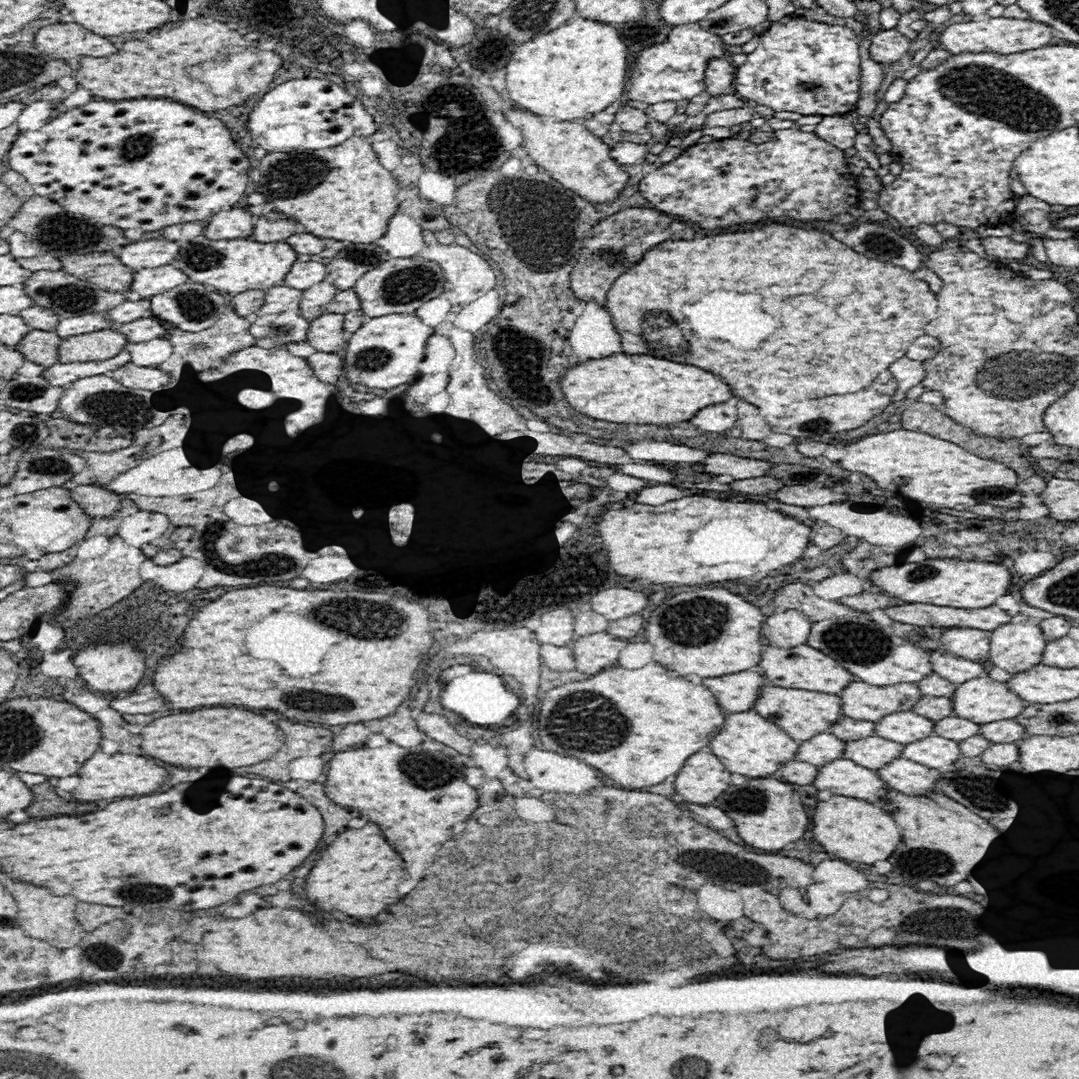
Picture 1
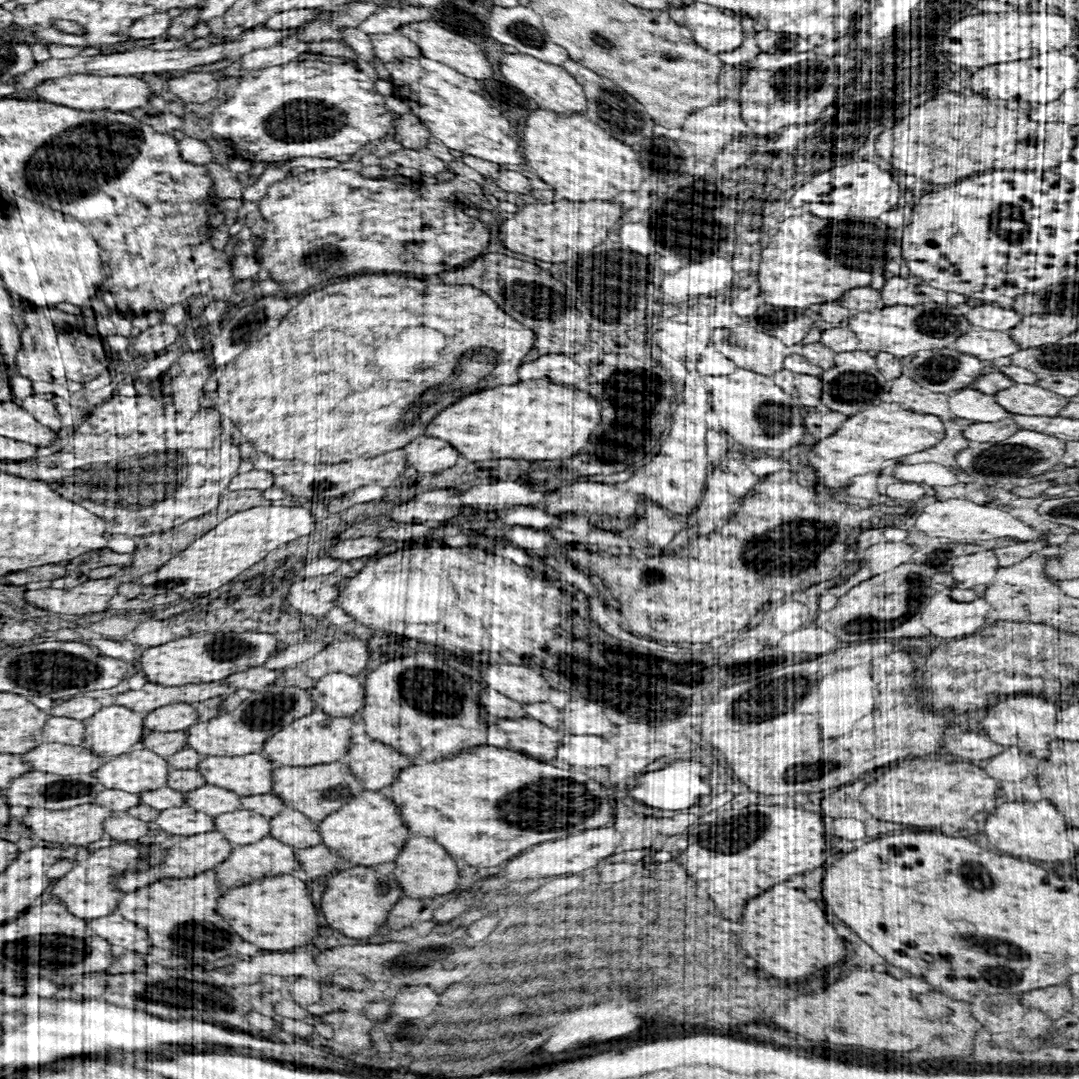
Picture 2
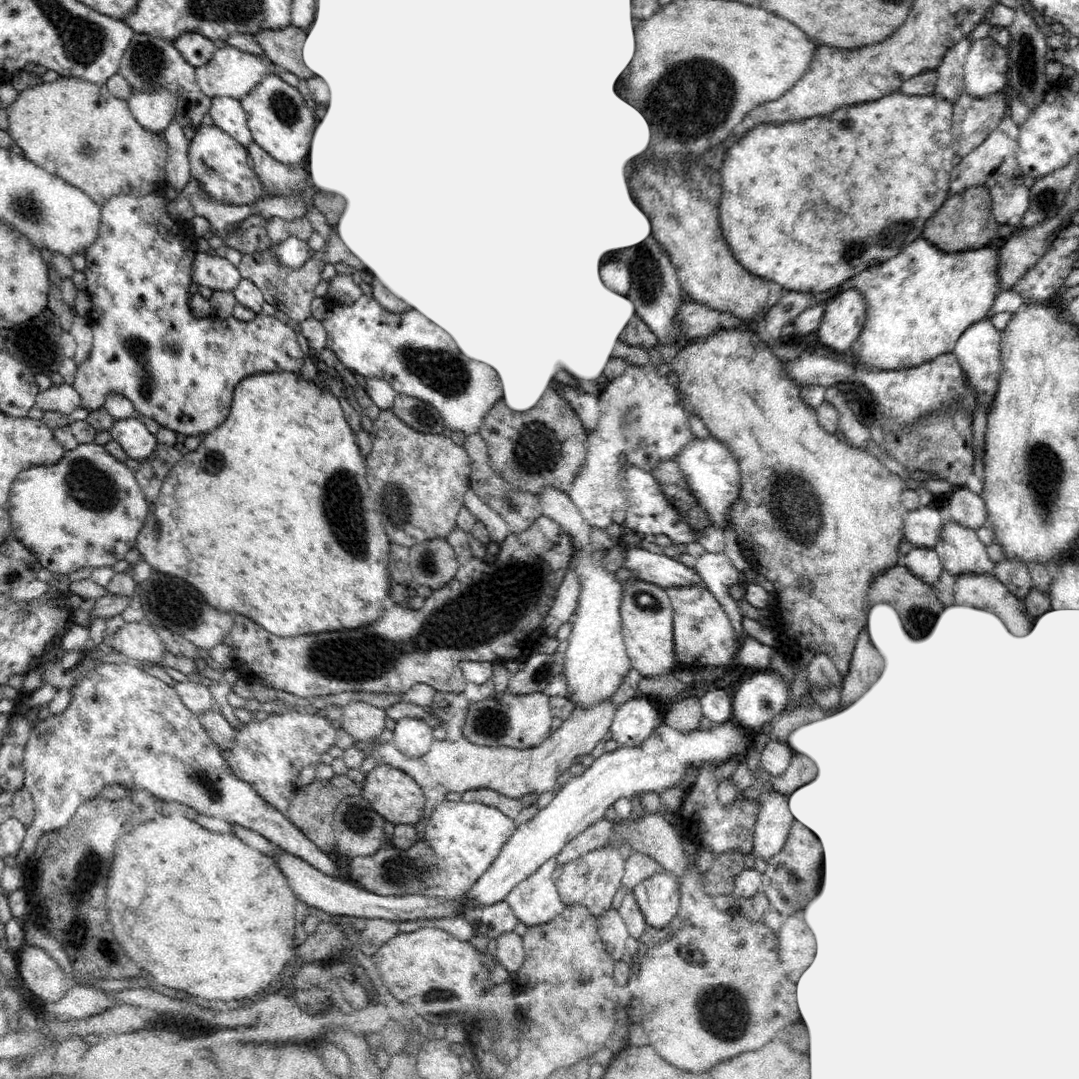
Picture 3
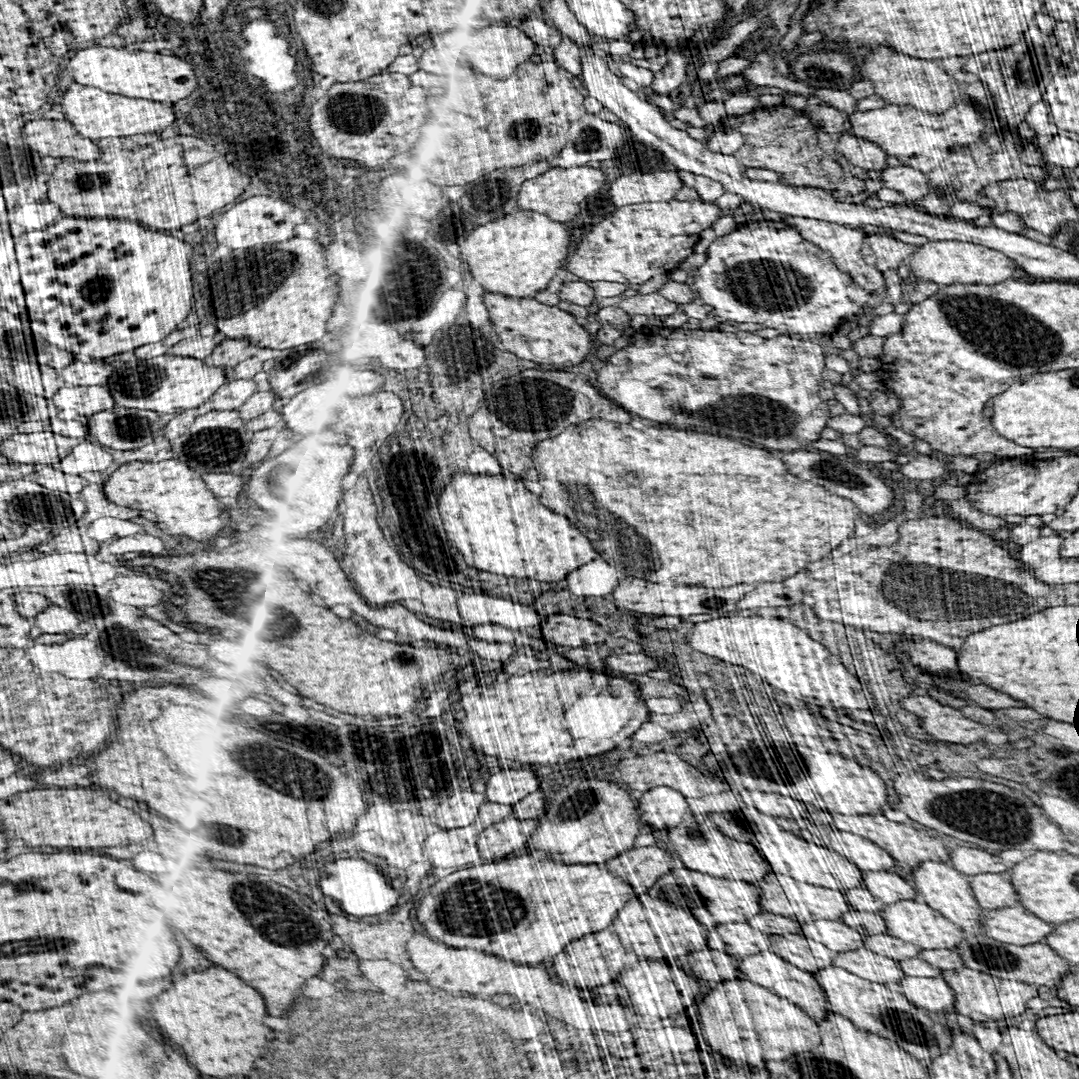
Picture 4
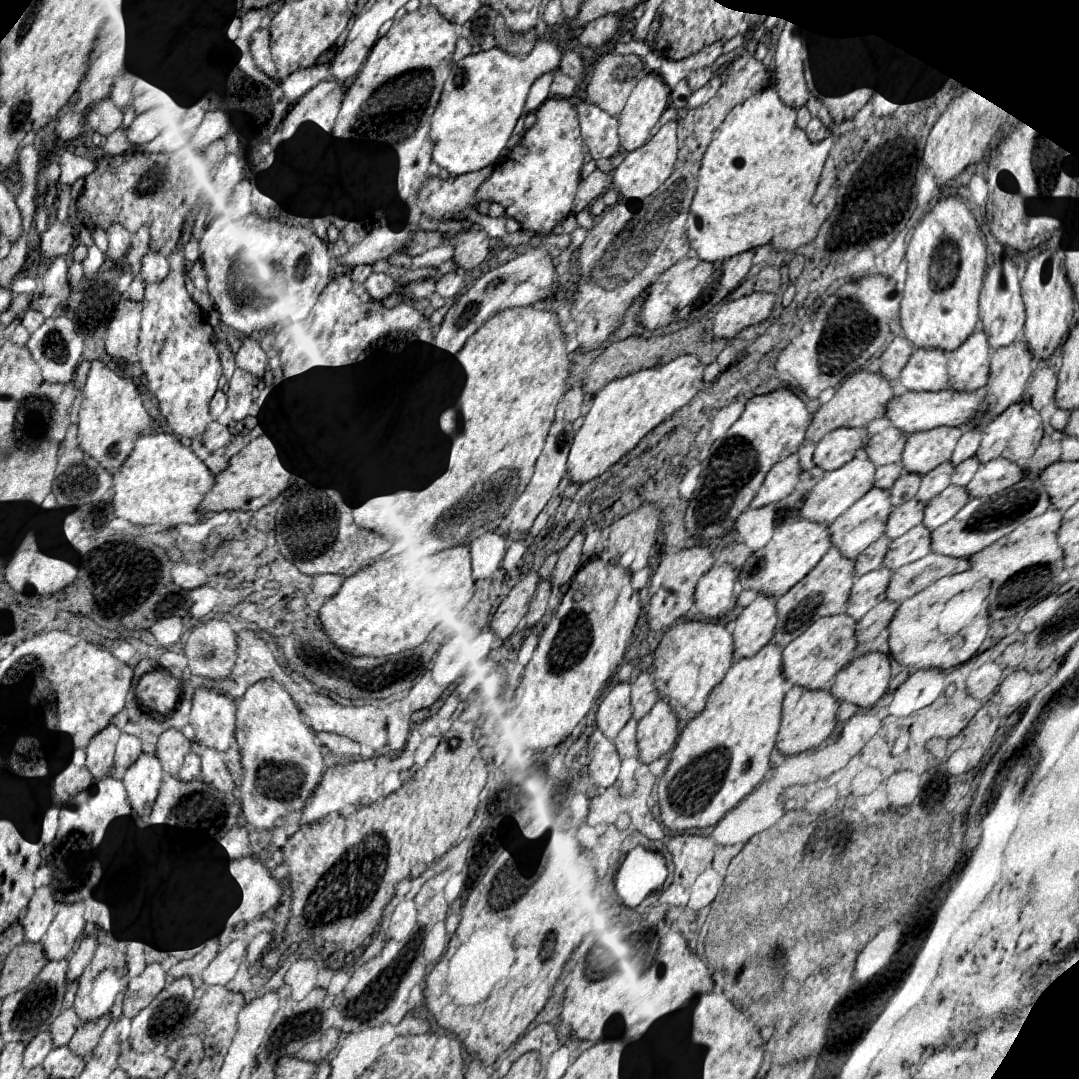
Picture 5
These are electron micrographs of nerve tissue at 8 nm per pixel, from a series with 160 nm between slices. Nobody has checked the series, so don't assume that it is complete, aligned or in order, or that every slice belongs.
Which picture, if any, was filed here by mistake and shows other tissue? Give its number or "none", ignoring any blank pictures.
3

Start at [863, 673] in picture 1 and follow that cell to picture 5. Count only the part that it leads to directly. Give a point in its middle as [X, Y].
[838, 490]

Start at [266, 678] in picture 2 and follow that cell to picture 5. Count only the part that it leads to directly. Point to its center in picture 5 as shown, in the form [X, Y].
[779, 482]

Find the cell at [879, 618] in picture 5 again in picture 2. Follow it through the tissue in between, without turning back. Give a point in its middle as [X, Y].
[315, 862]

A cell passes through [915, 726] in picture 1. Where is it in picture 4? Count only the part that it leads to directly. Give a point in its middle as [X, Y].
[833, 935]

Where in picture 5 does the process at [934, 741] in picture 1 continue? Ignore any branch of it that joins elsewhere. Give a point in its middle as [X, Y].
[941, 509]

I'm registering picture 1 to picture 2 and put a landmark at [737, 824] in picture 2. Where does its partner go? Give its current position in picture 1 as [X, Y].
[421, 760]

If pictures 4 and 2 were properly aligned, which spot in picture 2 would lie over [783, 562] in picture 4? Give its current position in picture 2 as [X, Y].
[266, 445]

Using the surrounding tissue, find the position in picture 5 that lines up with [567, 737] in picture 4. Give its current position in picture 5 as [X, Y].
[598, 641]

